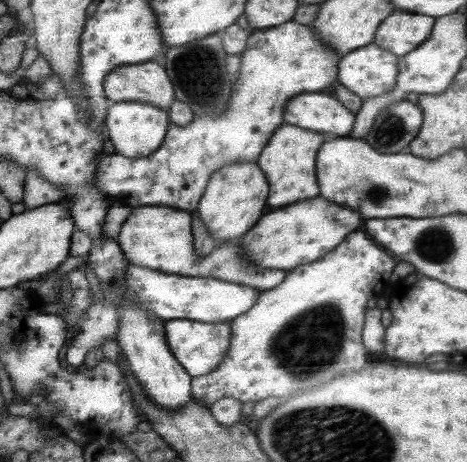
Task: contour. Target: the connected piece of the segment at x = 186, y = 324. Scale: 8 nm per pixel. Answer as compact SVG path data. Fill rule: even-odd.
M176 319L164 323L165 338L170 345L170 351L193 377L205 376L220 365L230 351L232 343L232 327L228 322L201 323L199 320Z

